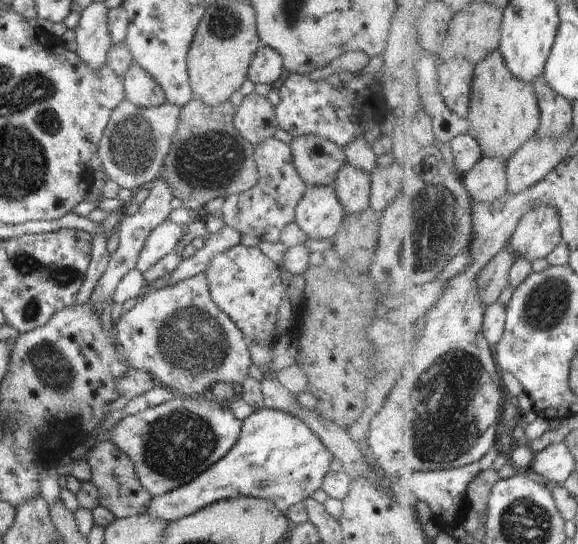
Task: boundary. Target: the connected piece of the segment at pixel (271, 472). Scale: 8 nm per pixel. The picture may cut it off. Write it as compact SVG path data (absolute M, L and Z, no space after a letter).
M266 407L257 409L242 420L240 437L224 457L200 473L194 481L150 498L147 513L150 517L173 522L216 501L262 497L272 501L286 516L292 505L321 488L332 460L328 447L297 417Z

